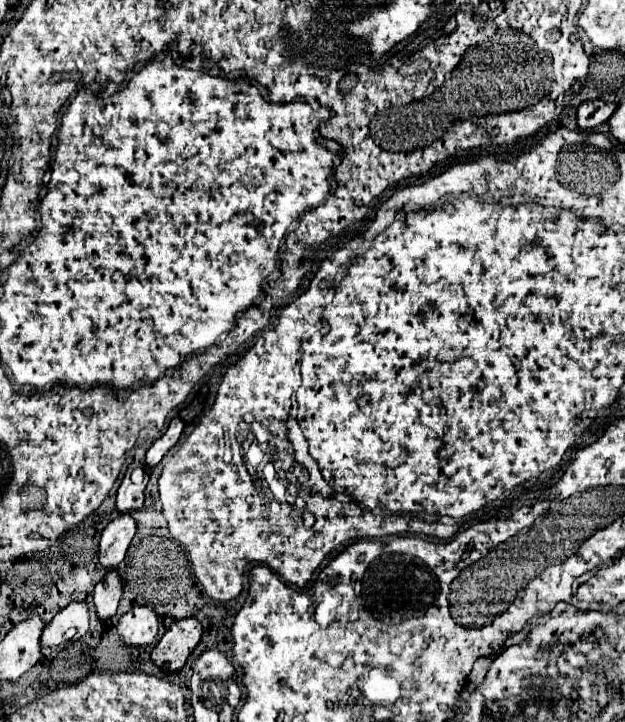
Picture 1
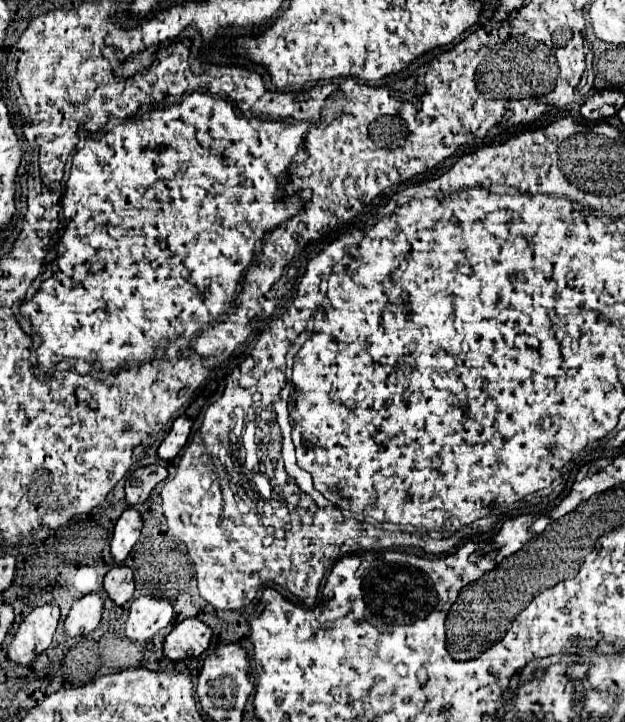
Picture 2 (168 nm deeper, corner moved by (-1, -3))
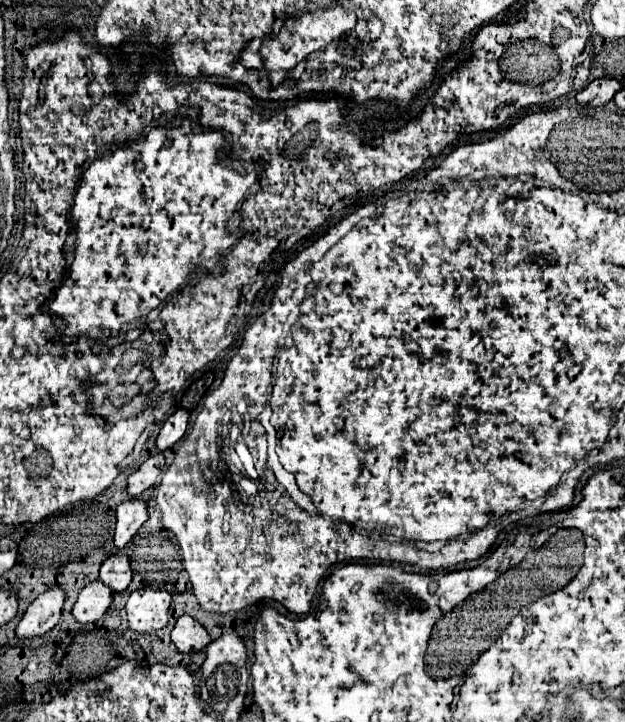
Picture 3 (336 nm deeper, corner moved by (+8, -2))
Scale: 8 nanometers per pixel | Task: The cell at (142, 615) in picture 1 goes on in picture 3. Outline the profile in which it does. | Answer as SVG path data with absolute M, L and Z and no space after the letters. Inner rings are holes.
M139 588L127 600L129 628L135 632L151 632L167 626L171 594L163 588Z

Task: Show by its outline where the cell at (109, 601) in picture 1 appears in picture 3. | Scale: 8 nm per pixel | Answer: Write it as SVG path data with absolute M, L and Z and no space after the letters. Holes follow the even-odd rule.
M113 554L113 556L109 556L101 564L99 578L105 584L109 584L109 588L113 588L115 592L125 590L131 584L131 578L133 578L133 570L131 570L129 558L125 554Z

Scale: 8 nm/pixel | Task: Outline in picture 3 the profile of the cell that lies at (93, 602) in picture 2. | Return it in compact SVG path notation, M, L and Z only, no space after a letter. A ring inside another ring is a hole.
M101 580L87 584L81 590L81 594L73 606L73 618L81 624L97 622L107 612L107 608L111 606L113 594L115 592L109 586L105 586Z

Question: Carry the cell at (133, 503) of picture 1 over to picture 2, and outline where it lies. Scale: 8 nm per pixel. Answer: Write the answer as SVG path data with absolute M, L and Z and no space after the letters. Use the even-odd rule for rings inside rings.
M155 463L138 467L134 473L130 473L130 477L126 479L126 501L130 507L144 503L150 495L150 491L156 487L156 483L160 483L162 479L166 479L166 467Z

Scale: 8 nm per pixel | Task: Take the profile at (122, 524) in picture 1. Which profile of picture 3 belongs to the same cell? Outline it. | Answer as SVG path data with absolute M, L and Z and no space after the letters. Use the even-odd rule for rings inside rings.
M127 500L117 508L117 528L115 528L115 546L121 550L135 532L147 522L147 502L145 500Z

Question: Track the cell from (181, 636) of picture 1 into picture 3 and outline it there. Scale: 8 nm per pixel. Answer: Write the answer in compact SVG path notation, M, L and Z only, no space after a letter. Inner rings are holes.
M185 614L177 620L171 632L171 640L179 652L199 652L211 642L211 636L197 620Z

